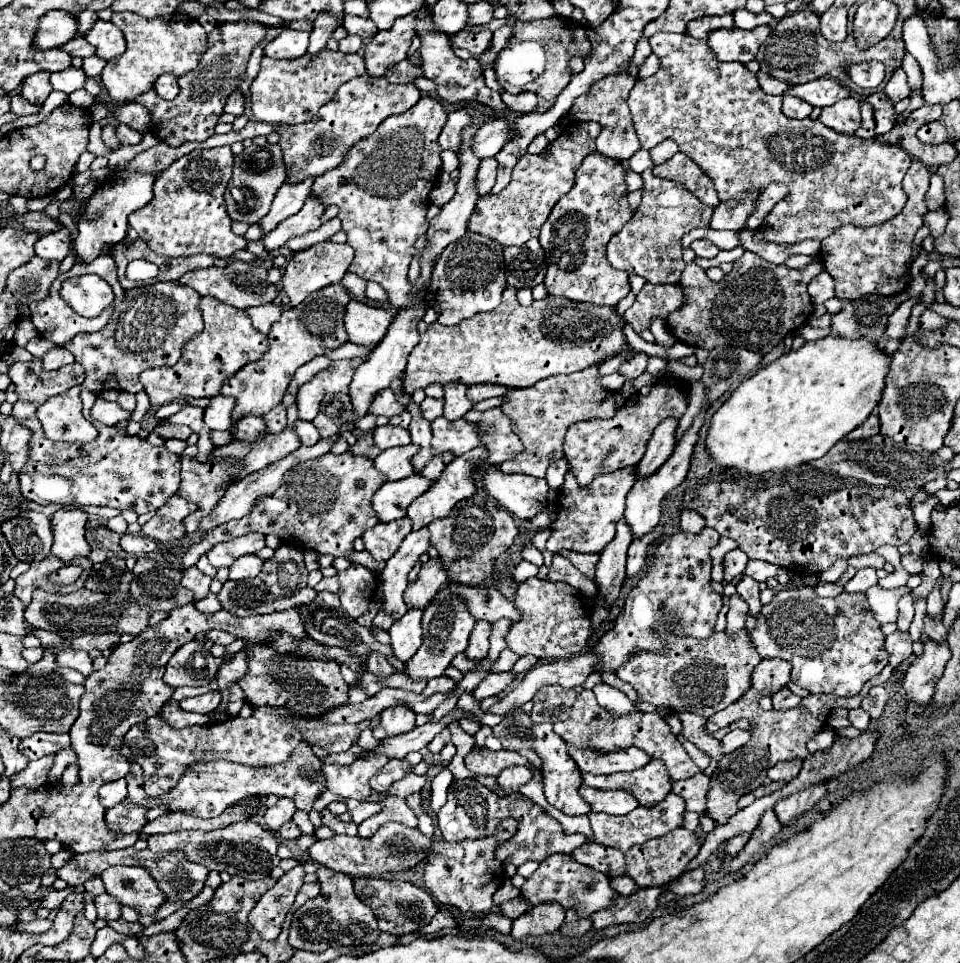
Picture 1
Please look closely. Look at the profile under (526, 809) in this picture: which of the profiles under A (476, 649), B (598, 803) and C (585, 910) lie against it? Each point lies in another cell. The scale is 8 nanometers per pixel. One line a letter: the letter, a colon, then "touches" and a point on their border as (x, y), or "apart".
A: apart
B: apart
C: touches (555, 853)

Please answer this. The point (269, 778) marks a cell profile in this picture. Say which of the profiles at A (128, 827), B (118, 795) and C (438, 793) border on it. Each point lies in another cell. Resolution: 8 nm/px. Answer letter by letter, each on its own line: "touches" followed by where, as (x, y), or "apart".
A: touches (136, 805)
B: touches (126, 787)
C: apart

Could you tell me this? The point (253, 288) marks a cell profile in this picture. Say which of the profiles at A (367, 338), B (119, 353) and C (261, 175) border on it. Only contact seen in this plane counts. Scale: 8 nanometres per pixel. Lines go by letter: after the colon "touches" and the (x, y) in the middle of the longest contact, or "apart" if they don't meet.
A: apart
B: touches (190, 287)
C: apart

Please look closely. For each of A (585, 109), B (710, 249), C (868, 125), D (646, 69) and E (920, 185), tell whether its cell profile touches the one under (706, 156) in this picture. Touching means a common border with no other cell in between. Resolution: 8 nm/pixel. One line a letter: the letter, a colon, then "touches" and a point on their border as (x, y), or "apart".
A: touches (631, 115)
B: apart
C: touches (863, 137)
D: touches (656, 70)
E: touches (885, 221)

